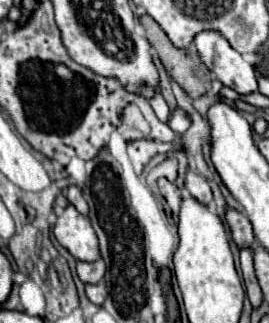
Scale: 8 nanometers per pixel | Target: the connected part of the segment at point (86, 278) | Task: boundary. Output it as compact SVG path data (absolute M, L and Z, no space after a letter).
M96 259L92 263L80 261L76 271L78 271L78 277L82 279L82 283L100 283L104 279L104 261L102 259Z

